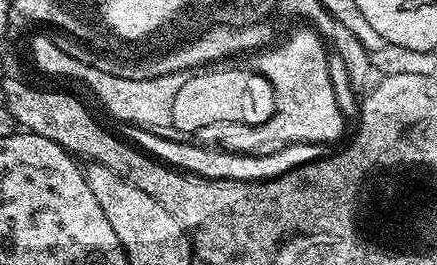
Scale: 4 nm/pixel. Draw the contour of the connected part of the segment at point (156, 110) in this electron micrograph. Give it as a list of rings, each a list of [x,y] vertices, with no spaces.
[[[39,40],[34,44],[36,48],[36,59],[41,67],[47,71],[61,72],[62,74],[73,74],[85,78],[90,82],[96,102],[115,117],[116,120],[132,126],[140,126],[144,130],[162,132],[170,126],[172,120],[172,100],[176,100],[176,92],[186,83],[185,73],[158,76],[155,79],[126,80],[121,76],[110,76],[105,72],[97,71],[96,68],[74,59],[70,55],[50,45],[50,42]]]

